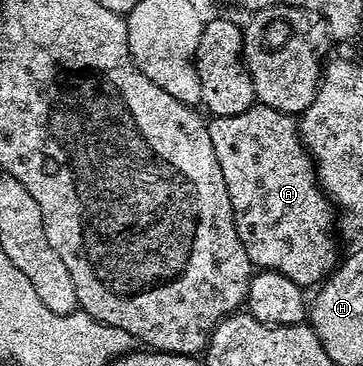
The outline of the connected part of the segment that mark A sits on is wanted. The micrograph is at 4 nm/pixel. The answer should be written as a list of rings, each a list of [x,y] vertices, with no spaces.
[[[257,102],[240,114],[213,116],[207,125],[218,166],[222,166],[222,178],[226,178],[226,190],[230,190],[234,226],[250,262],[266,272],[286,274],[290,282],[305,290],[311,289],[311,284],[319,285],[338,264],[336,236],[332,233],[334,205],[316,179],[316,165],[300,136],[297,121],[287,112]]]

